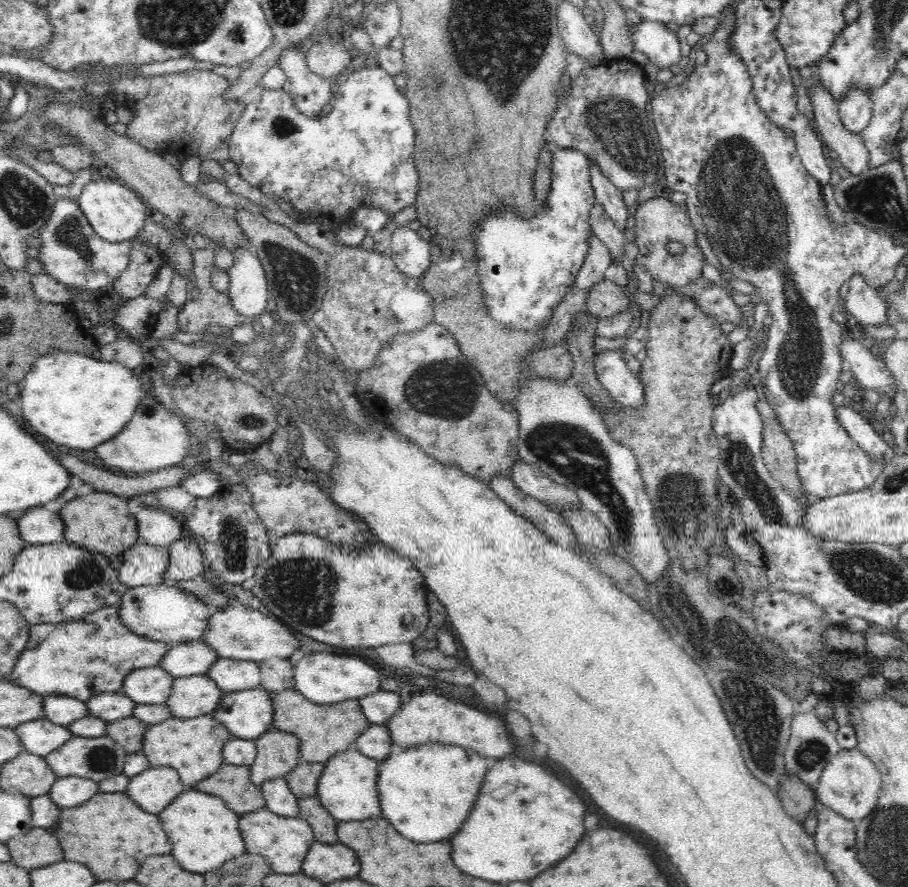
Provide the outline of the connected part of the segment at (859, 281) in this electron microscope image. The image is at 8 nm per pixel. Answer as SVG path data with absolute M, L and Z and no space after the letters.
M854 273L848 280L849 291L845 306L860 325L881 325L887 323L886 300L864 279L864 275Z

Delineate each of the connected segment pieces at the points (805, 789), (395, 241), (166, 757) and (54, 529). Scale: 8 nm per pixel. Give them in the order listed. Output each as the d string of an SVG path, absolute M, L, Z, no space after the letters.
M795 776L780 778L778 793L783 809L798 822L806 822L810 810L814 808L817 795L807 784Z
M407 225L394 227L391 241L391 255L398 270L421 279L431 268L431 243Z
M212 715L192 718L170 717L155 725L148 725L144 733L141 752L152 767L170 767L179 772L185 786L200 782L209 774L214 774L223 765L224 744L233 738Z
M46 508L30 509L18 520L20 537L27 545L39 545L62 541L64 538L64 523L56 512Z

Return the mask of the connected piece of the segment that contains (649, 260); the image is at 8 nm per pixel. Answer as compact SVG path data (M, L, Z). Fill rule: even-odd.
M660 192L650 200L641 205L637 205L636 213L634 215L634 236L636 237L633 241L637 246L636 265L644 267L646 272L652 276L654 283L656 283L657 287L660 289L680 289L686 286L686 284L690 284L690 282L696 282L696 280L700 279L700 276L704 275L703 270L705 269L706 264L705 257L702 253L702 249L700 249L700 246L698 245L696 229L691 223L691 218L685 207L685 204L676 204ZM672 242L683 244L684 252L679 255L670 253L668 246L670 246Z

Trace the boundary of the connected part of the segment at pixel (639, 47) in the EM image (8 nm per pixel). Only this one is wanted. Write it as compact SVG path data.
M642 19L635 26L629 25L636 53L640 52L648 57L650 63L658 68L670 66L684 66L687 59L683 59L679 38L662 23Z

